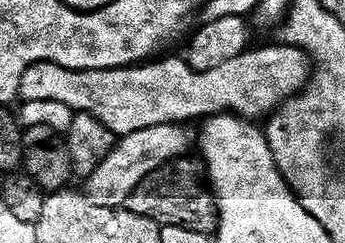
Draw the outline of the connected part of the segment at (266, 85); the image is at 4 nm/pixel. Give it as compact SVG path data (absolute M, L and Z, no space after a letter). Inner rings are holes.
M274 42L270 48L254 48L206 73L194 71L184 58L157 59L155 62L145 62L130 68L111 68L105 72L79 72L57 64L35 64L26 70L26 74L22 74L19 99L24 102L60 102L72 108L74 113L88 112L103 122L117 138L154 126L188 122L184 120L200 122L210 116L225 114L249 122L260 122L260 119L263 121L271 117L287 100L303 92L314 71L314 64L302 49L289 48L284 44Z

